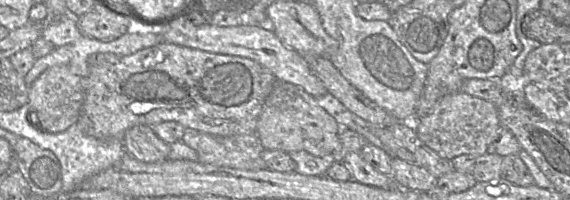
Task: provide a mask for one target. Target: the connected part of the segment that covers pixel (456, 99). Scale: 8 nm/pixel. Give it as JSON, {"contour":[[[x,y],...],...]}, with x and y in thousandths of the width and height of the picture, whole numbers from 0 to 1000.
{"contour":[[[804,455],[774,495],[754,570],[728,600],[726,640],[747,730],[791,805],[807,775],[844,780],[854,765],[879,645],[879,605],[868,510]]]}

